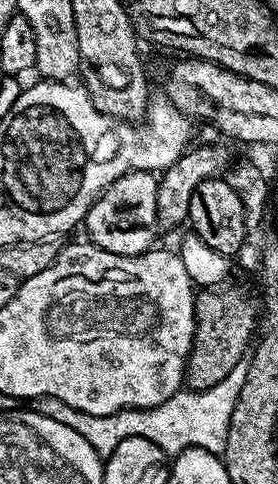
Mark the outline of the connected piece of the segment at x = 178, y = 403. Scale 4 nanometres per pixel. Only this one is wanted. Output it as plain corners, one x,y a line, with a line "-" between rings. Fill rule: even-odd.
246,355
240,358
239,363
228,372
228,376
210,389
181,390
150,409
121,410
110,417
90,416
88,413
73,410
68,404
55,398
33,399
32,406
38,413
52,420
60,420
60,424
68,424
68,428
79,432
92,448
96,448
99,458
103,460
110,458
121,440
131,439
132,436
151,440
168,456
178,455
188,448
200,448
221,455
227,447
228,425
231,424
236,400
244,388
250,364
250,357

